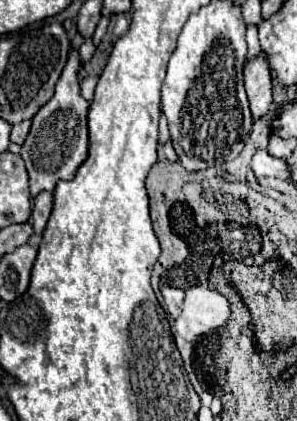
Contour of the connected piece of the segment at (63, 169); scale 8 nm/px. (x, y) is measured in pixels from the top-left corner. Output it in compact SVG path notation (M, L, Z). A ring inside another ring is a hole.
M71 51L69 61L57 81L55 95L37 111L33 117L31 131L21 147L21 157L27 165L31 195L35 197L39 191L53 191L55 183L61 179L73 177L77 165L85 161L85 153L89 147L89 131L87 131L87 111L89 101L79 95L79 61L77 51Z

